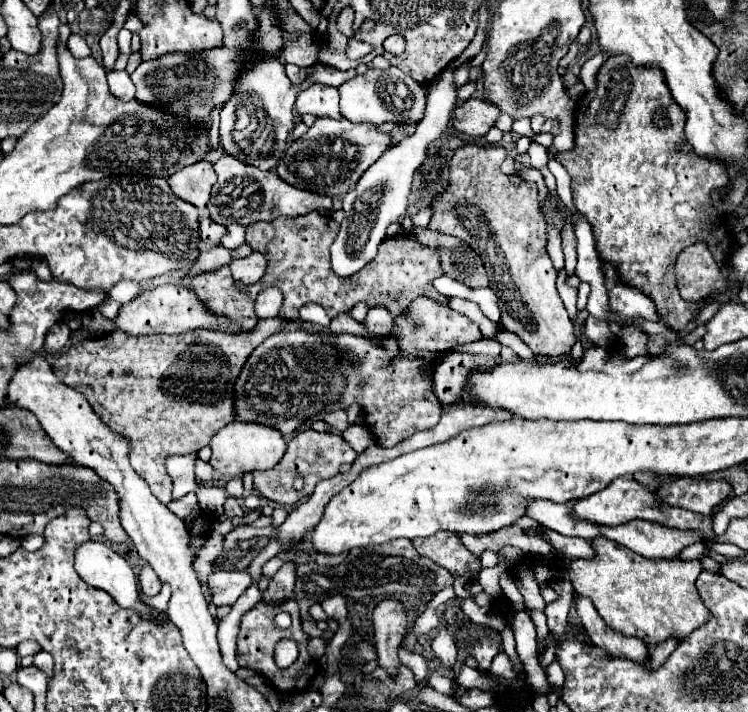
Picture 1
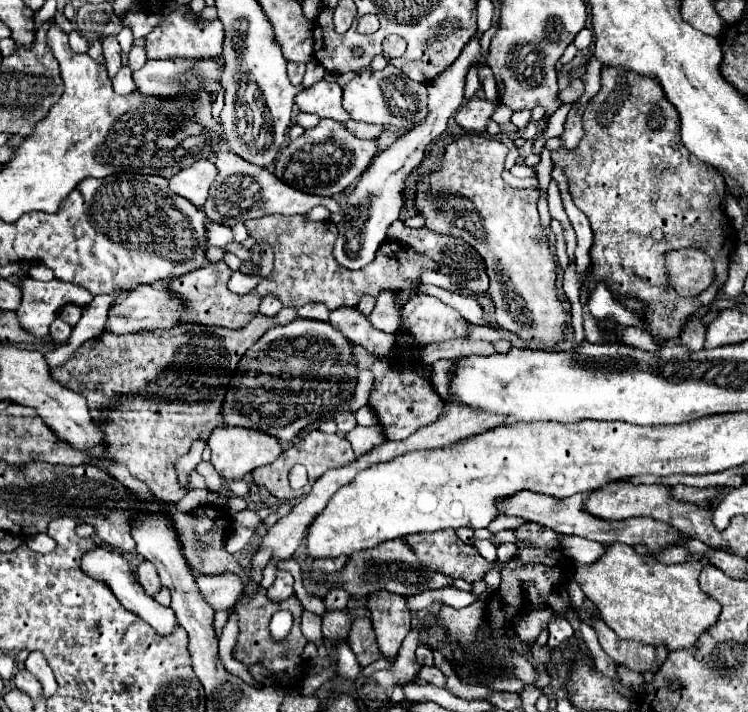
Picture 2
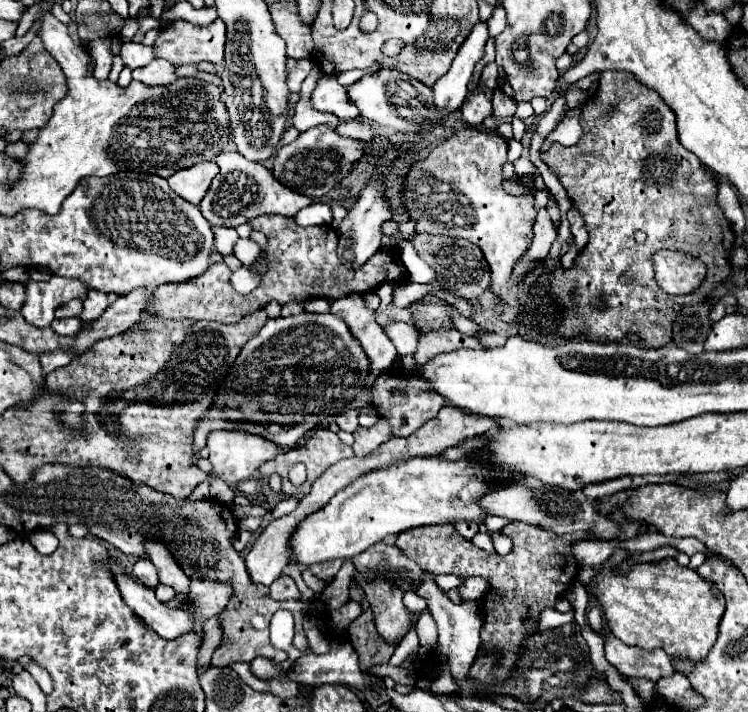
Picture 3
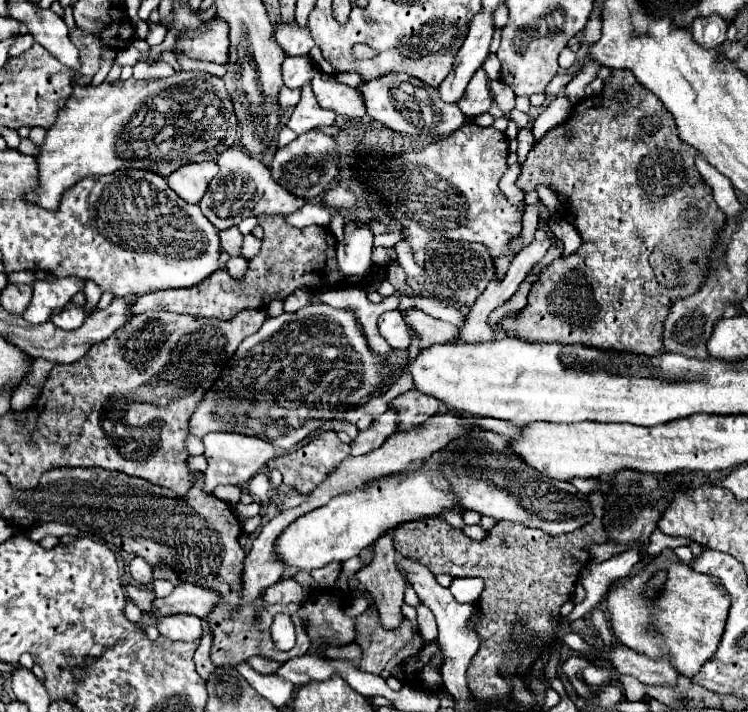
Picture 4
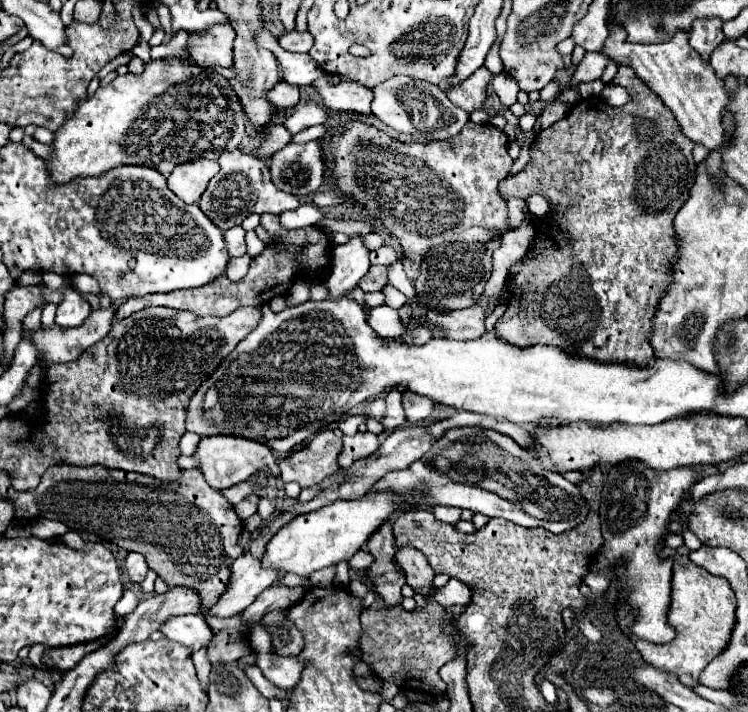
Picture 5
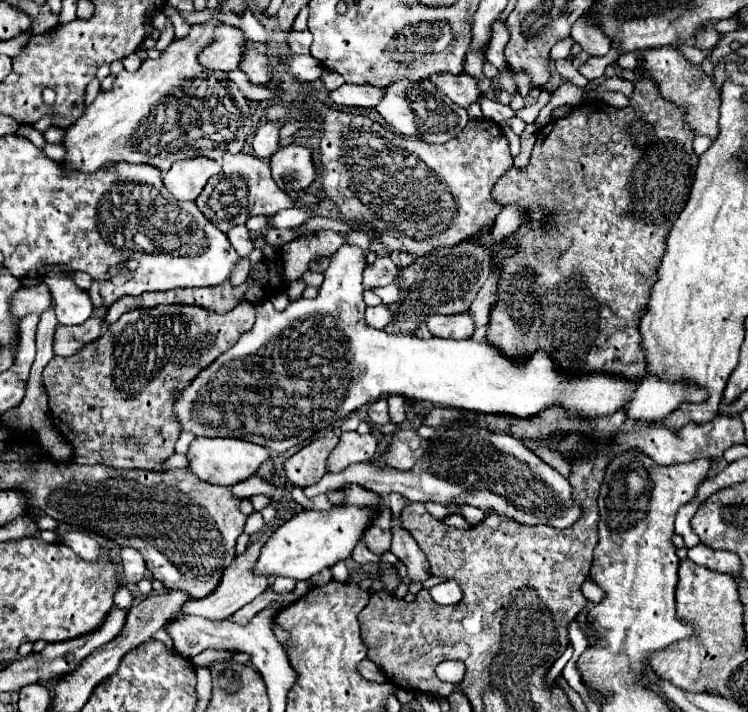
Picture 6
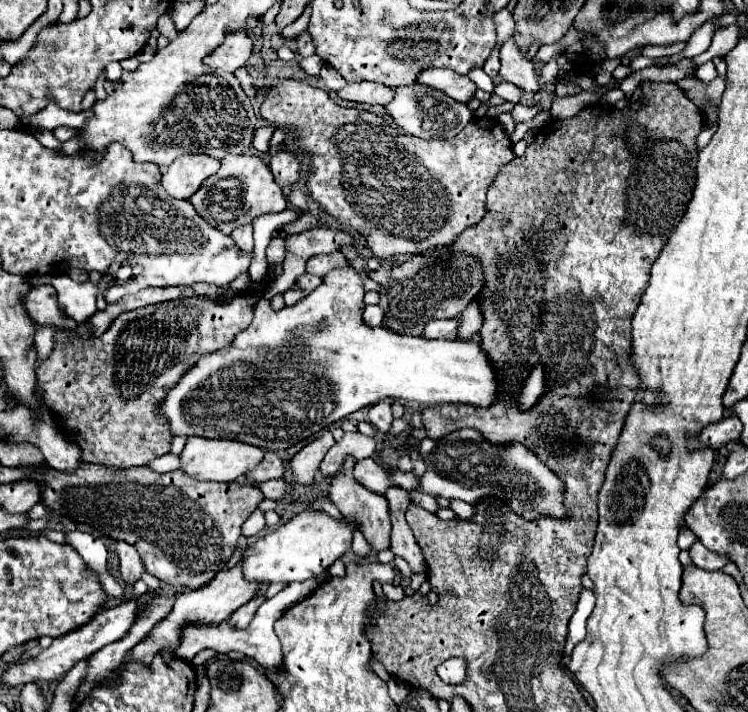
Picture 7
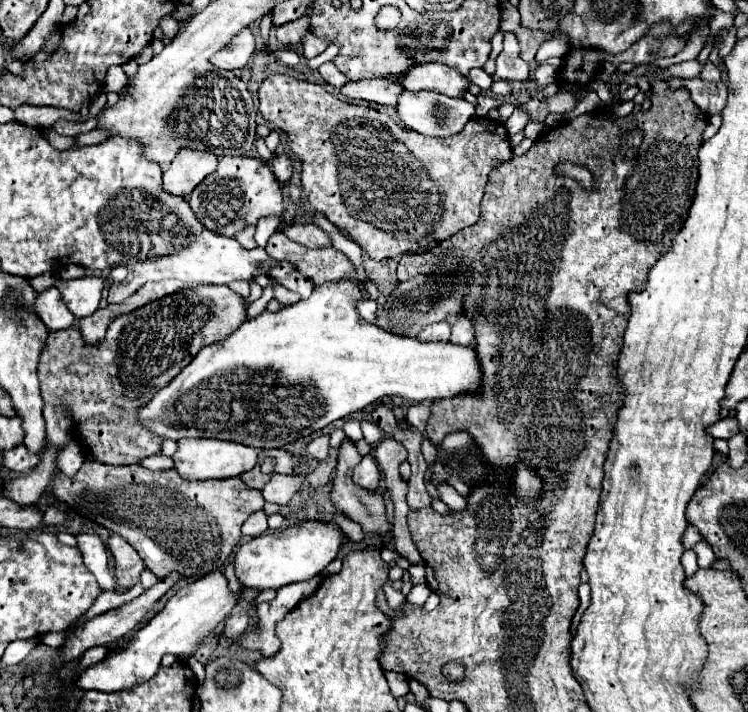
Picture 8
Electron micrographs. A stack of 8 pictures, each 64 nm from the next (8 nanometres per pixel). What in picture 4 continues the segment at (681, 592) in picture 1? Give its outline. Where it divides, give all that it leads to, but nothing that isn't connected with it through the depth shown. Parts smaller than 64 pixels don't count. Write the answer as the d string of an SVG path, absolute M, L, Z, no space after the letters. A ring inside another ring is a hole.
M664 550L634 576L612 582L608 588L606 606L610 612L612 632L624 646L650 658L670 656L676 672L692 678L710 660L720 644L724 620L730 608L730 596L716 578L692 570L688 564L680 562L672 550ZM660 570L666 572L666 582L662 584L658 596L648 598L646 586Z

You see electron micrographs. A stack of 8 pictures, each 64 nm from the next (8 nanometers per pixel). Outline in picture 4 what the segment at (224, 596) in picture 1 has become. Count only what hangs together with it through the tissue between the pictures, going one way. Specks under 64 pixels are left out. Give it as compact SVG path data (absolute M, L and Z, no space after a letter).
M186 582L186 584L176 586L170 596L158 598L154 602L154 608L156 608L158 616L164 616L164 614L194 614L198 618L206 618L218 604L220 604L218 592Z

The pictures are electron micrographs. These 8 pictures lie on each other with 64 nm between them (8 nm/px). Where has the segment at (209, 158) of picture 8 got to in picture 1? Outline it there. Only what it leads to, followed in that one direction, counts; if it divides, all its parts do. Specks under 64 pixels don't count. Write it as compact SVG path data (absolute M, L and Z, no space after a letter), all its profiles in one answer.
M200 160L178 170L174 176L168 178L168 184L180 200L186 200L202 210L206 208L206 202L210 200L210 190L216 184L216 172L208 160Z

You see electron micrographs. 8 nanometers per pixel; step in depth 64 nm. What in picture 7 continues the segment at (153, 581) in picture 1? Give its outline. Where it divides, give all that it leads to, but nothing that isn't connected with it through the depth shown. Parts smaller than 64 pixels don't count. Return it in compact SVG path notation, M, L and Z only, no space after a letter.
M116 542L116 554L120 558L120 576L126 584L134 584L144 574L144 564L136 548L126 542Z

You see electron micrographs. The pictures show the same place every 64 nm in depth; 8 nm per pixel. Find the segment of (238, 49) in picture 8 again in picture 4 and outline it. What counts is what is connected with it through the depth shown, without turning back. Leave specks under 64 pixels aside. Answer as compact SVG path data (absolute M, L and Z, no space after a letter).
M216 18L200 28L186 28L178 32L172 52L182 52L192 60L206 60L216 64L228 62L228 24Z

